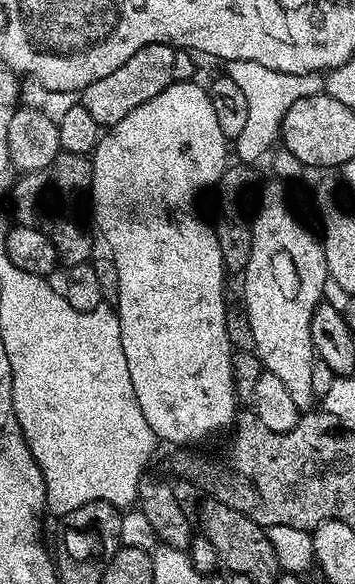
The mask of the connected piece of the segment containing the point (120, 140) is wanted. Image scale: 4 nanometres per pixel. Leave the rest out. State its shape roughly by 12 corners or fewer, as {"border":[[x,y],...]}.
{"border":[[197,80],[93,149],[135,400],[189,448],[238,417]]}

